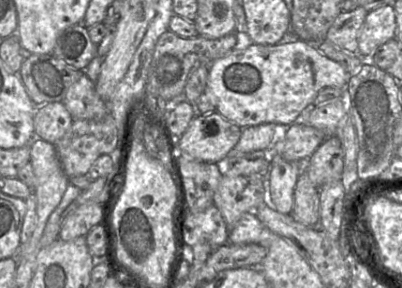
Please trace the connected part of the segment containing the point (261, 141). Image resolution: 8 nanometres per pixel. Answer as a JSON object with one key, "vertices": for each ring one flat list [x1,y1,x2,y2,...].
{"vertices":[[263,123,242,129,241,137,227,158,255,151,265,151,284,138,289,125]]}

